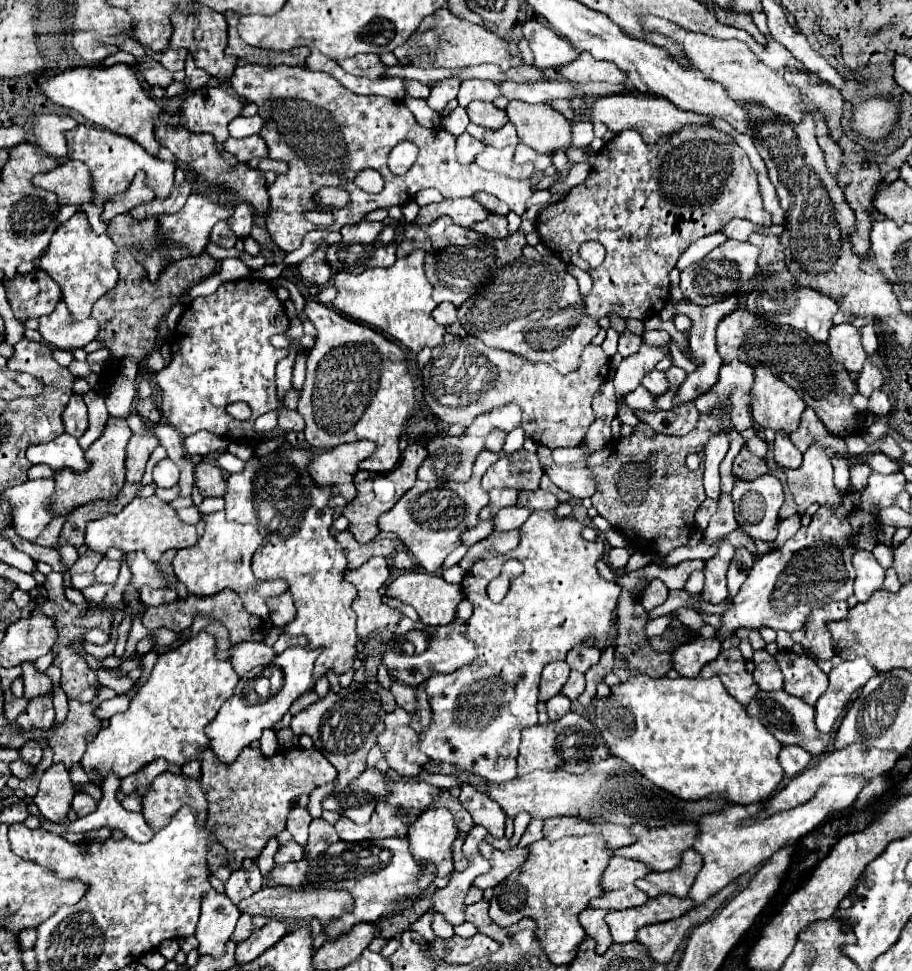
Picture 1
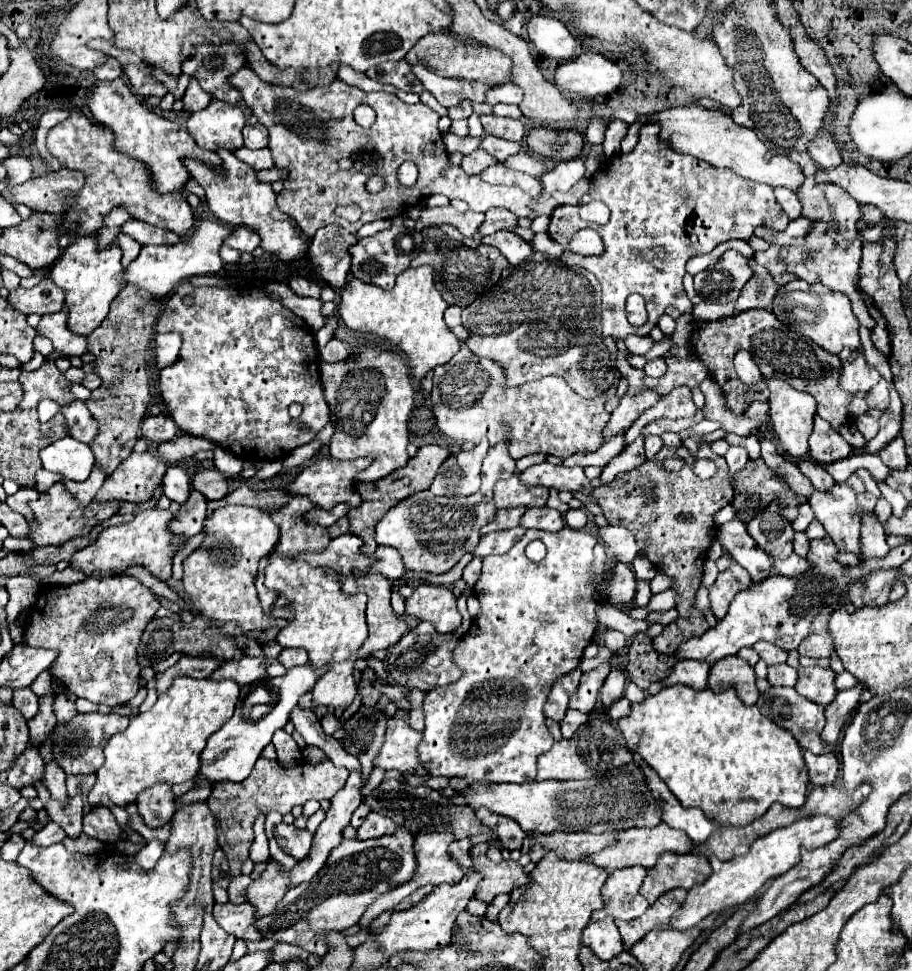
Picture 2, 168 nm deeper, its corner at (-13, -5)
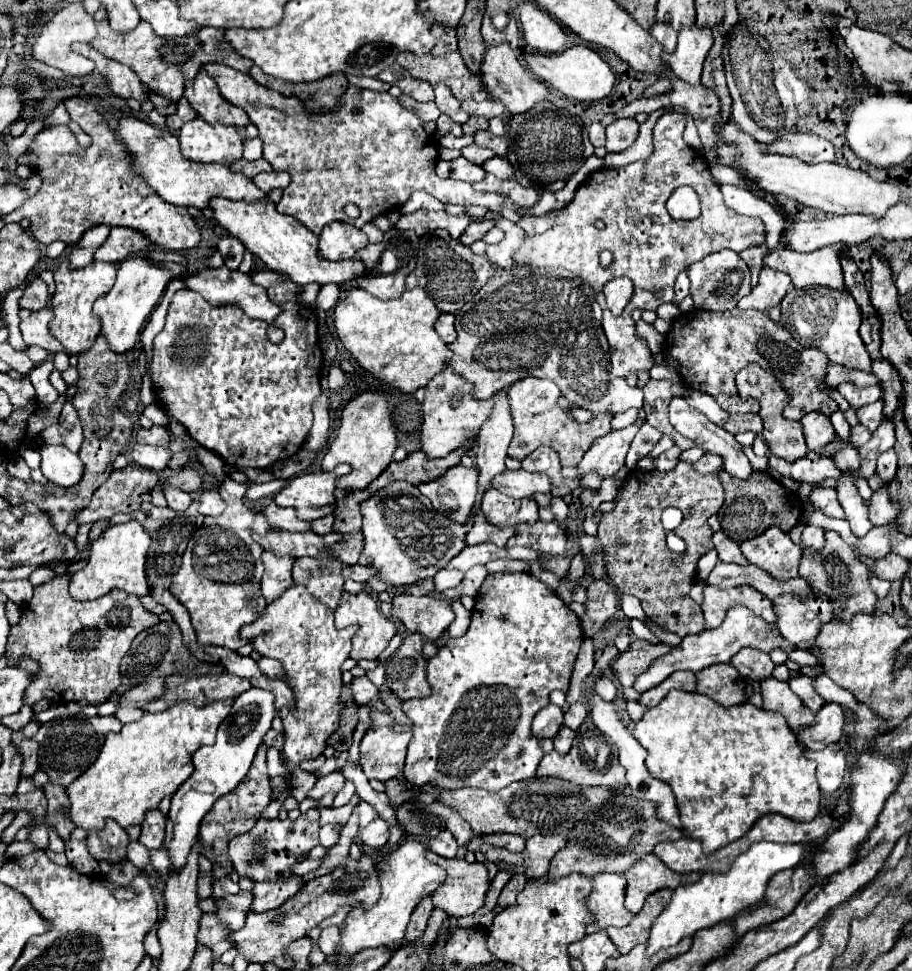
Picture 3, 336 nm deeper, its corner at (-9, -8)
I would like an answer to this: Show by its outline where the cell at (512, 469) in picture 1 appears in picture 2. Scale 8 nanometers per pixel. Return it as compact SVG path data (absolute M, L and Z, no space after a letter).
M513 474L509 480L501 480L495 486L495 506L511 508L511 506L545 506L549 498L549 488L545 486L521 486L519 474Z

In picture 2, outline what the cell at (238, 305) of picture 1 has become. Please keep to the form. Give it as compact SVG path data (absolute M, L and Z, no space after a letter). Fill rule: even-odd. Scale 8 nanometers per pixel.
M189 282L181 284L181 292L175 298L175 290L171 294L171 298L167 298L165 310L161 312L161 316L157 318L157 332L165 332L165 330L177 330L183 336L183 346L179 352L179 362L175 360L175 364L171 364L169 368L161 370L161 396L163 402L167 406L167 412L171 414L171 418L175 420L175 424L179 426L179 430L183 434L189 436L207 436L211 440L215 440L221 448L233 452L235 456L239 456L241 460L277 460L281 456L287 456L291 450L295 450L297 446L303 446L307 442L311 442L315 438L315 434L329 424L329 406L323 400L323 390L321 390L321 382L319 382L319 354L315 350L315 342L313 342L313 334L311 330L305 326L305 322L301 318L297 318L289 308L281 306L277 300L271 300L263 288L259 286L237 286L237 288L213 288L213 286L205 286L205 288L191 288ZM189 296L193 298L193 304L185 304L183 298ZM293 402L299 402L303 406L303 414L299 418L291 418L289 416L289 406ZM301 424L307 424L309 430L303 432L299 430Z

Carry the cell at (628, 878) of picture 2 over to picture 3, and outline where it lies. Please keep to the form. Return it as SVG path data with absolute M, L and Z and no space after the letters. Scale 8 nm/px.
M601 873L593 877L593 889L587 897L589 911L599 929L625 927L631 923L633 913L623 905L625 877L621 873Z

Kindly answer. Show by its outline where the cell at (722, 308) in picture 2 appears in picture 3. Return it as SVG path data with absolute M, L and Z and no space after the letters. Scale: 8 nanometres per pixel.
M763 267L759 283L747 297L739 301L739 309L759 309L767 313L771 307L777 307L781 303L781 299L789 293L791 287L791 279L785 273L777 273L769 267Z

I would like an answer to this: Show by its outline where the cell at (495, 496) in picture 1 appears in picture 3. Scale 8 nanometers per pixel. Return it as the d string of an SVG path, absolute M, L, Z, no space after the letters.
M479 513L473 521L471 531L467 533L465 541L467 545L477 545L477 543L495 543L497 547L505 547L507 539L513 535L515 529L497 529L495 525L489 525L485 517Z

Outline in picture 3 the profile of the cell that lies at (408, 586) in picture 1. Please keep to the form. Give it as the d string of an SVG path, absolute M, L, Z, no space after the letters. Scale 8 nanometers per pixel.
M395 595L391 605L391 617L397 617L411 633L421 633L429 641L437 641L455 619L451 603L439 595Z

